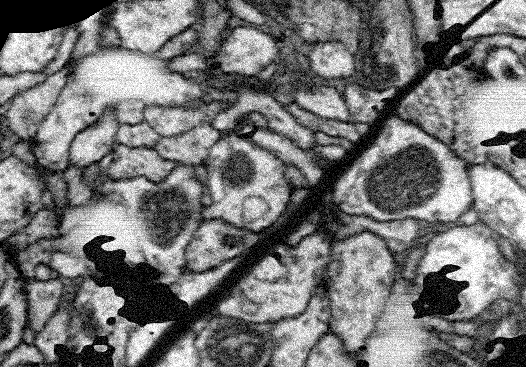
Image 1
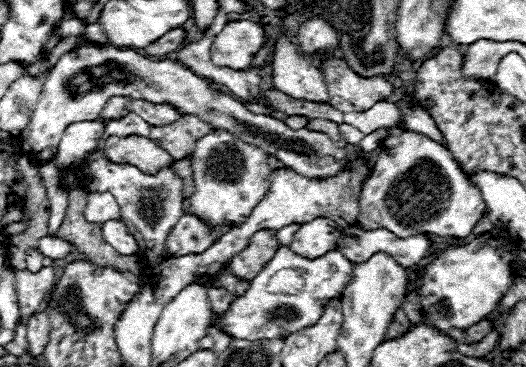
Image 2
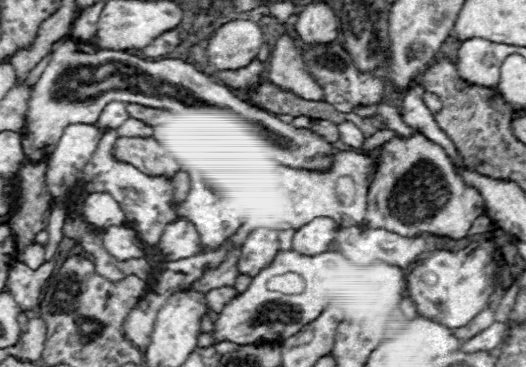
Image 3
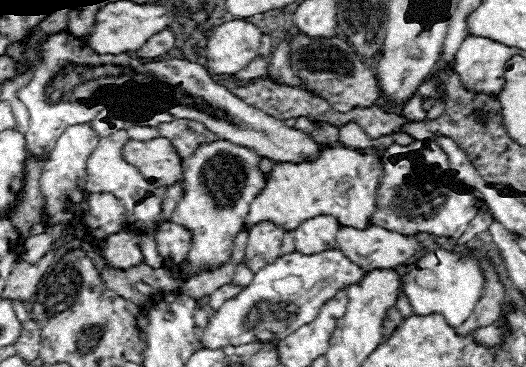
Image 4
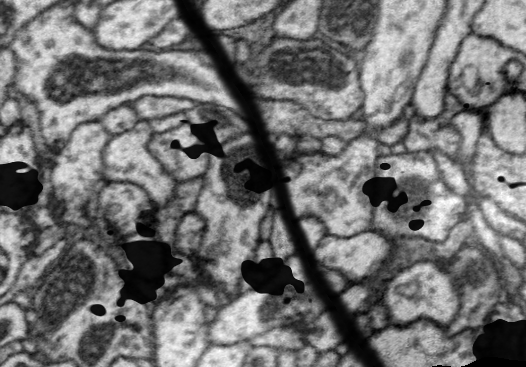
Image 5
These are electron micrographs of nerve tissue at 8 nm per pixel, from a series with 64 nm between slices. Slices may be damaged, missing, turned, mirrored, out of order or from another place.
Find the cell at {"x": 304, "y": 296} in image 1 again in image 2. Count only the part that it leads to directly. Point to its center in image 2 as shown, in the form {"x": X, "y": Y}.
{"x": 258, "y": 316}

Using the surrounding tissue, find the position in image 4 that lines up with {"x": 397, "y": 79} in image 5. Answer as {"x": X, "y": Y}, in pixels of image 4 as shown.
{"x": 408, "y": 73}

